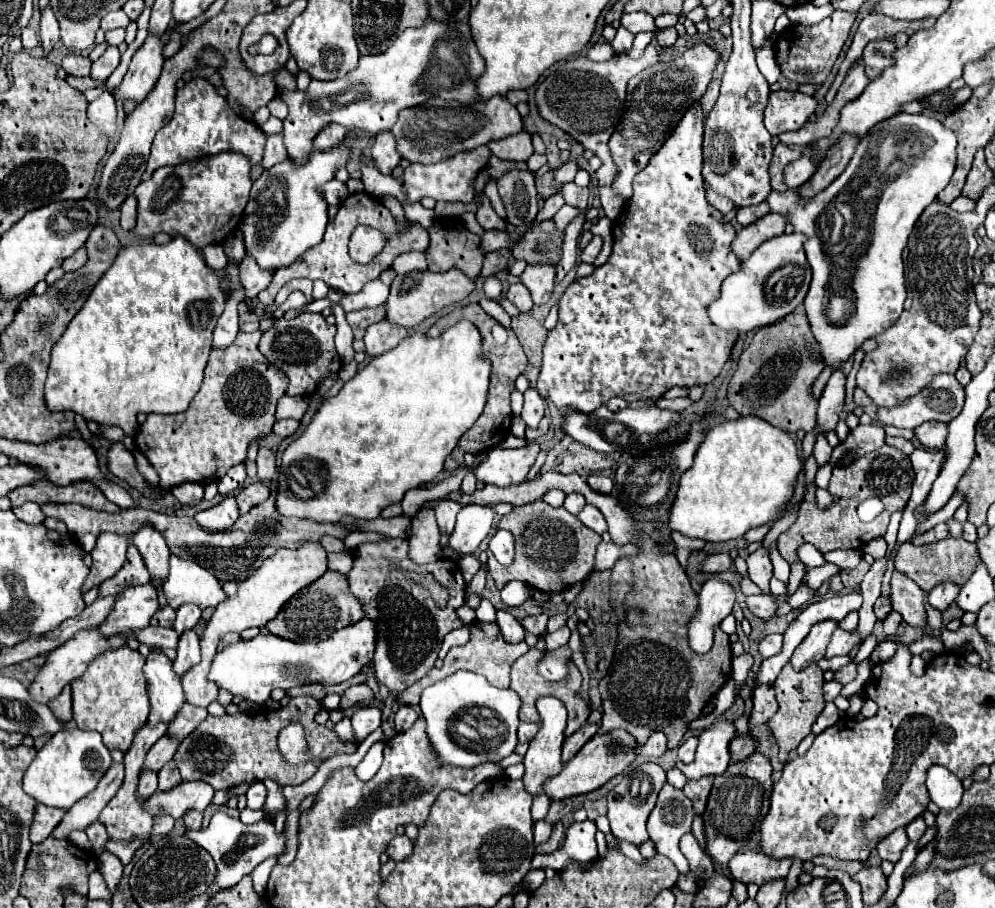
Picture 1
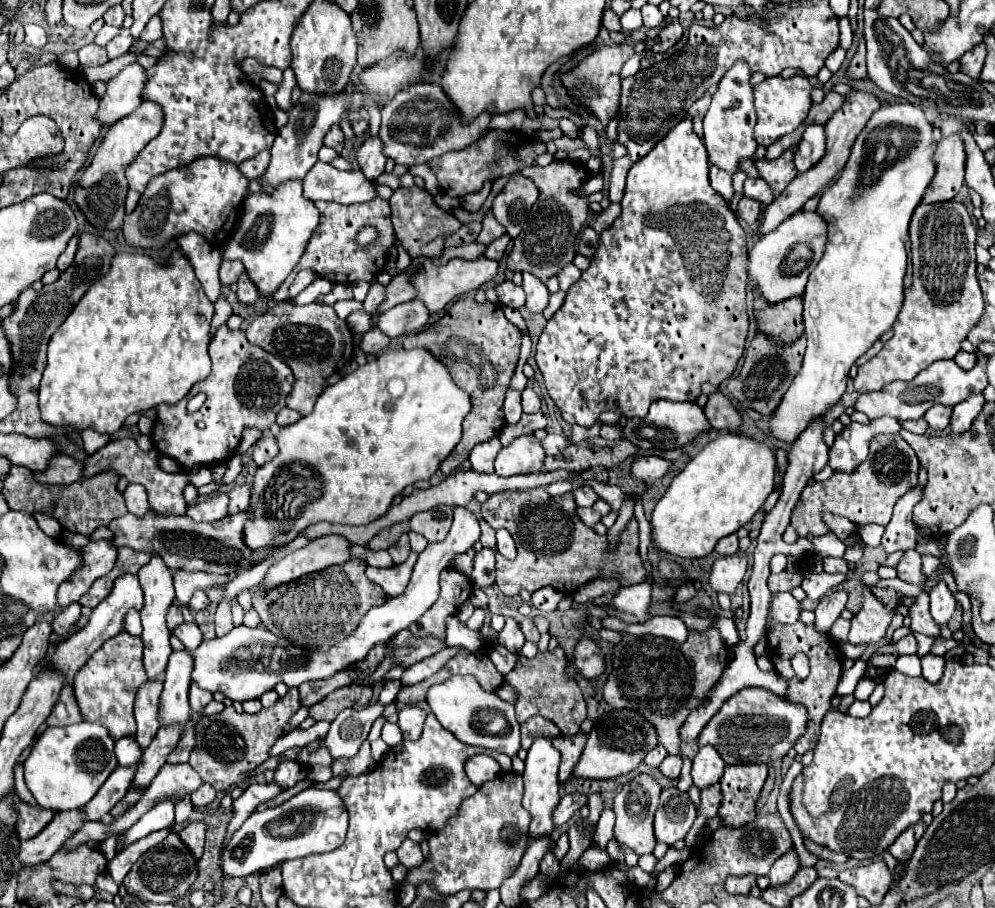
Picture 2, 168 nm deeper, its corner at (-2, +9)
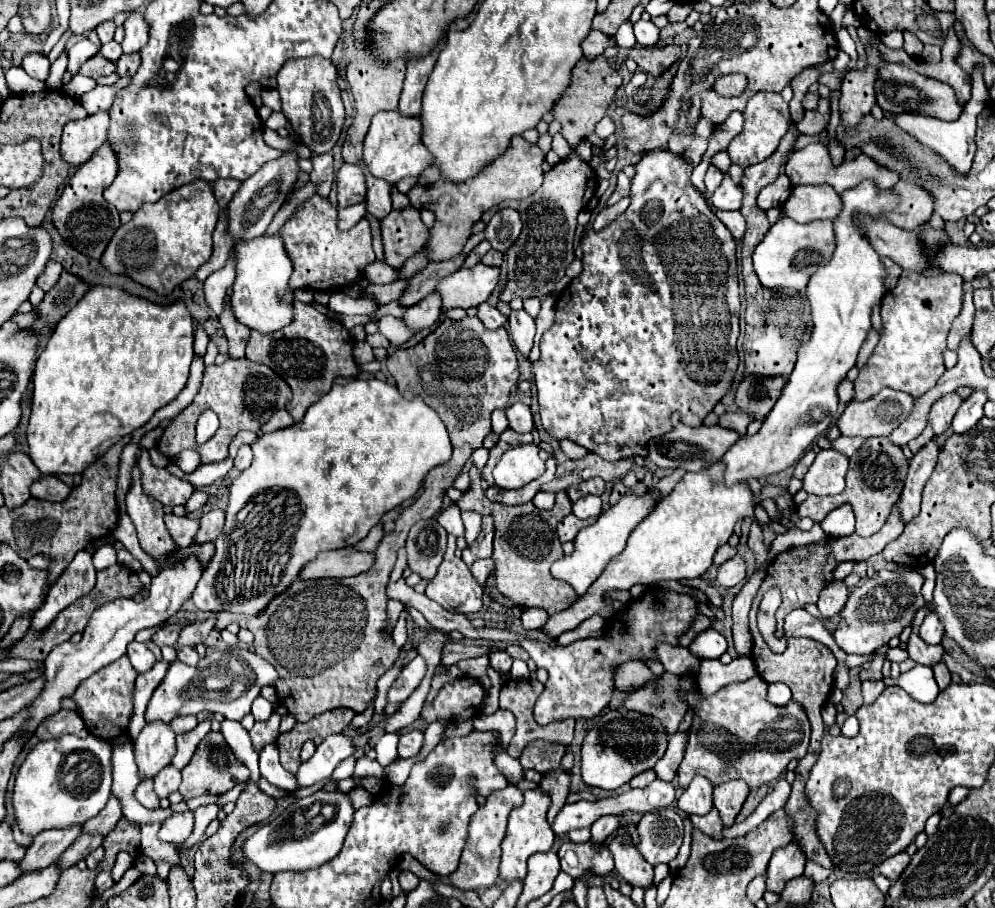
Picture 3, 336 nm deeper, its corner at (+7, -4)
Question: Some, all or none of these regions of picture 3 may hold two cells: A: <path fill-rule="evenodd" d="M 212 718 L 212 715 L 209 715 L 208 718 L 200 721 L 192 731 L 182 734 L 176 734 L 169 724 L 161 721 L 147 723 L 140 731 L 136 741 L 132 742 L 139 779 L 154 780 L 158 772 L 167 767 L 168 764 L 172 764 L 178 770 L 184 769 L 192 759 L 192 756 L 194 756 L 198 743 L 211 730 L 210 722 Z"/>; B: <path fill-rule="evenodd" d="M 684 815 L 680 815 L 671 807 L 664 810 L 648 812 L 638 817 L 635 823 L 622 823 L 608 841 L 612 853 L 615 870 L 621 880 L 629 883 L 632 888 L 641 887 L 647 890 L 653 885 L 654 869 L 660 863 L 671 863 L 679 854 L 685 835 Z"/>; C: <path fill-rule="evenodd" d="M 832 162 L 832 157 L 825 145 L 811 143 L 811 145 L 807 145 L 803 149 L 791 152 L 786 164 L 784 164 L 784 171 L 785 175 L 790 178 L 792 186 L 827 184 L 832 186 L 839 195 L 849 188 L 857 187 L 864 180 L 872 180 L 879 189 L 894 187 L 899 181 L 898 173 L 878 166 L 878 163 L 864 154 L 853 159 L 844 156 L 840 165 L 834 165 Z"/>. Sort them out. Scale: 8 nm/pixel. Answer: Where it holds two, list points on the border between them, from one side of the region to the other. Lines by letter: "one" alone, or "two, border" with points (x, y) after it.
A: two, border (177, 734), (175, 736), (175, 752), (171, 763)
B: two, border (637, 825), (636, 849), (653, 866)
C: one

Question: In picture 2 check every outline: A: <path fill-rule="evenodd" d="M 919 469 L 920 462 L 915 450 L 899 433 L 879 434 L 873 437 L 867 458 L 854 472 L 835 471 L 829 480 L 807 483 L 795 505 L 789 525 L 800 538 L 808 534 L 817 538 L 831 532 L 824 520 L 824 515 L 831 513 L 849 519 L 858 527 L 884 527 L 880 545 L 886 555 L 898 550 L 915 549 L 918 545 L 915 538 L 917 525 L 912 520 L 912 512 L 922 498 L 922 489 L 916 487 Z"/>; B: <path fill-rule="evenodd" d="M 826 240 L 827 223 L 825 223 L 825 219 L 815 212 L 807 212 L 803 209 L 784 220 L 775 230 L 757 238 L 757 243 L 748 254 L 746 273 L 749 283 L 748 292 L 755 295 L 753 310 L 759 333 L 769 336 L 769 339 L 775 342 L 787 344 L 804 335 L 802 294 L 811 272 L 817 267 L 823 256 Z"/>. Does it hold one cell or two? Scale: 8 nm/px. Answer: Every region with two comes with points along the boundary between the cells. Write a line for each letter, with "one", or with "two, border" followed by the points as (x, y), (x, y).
A: two, border (915, 487), (909, 489), (894, 504), (889, 521), (883, 526)
B: two, border (755, 296), (769, 303), (777, 303), (789, 297), (801, 297)

